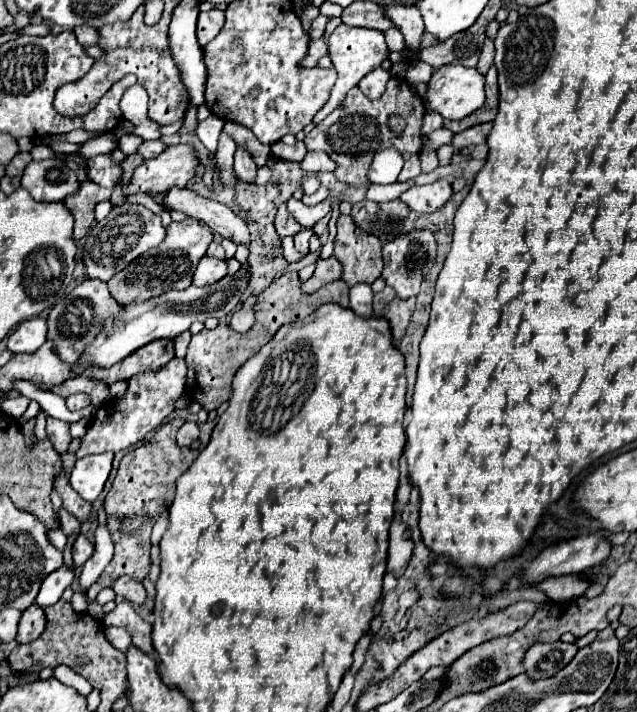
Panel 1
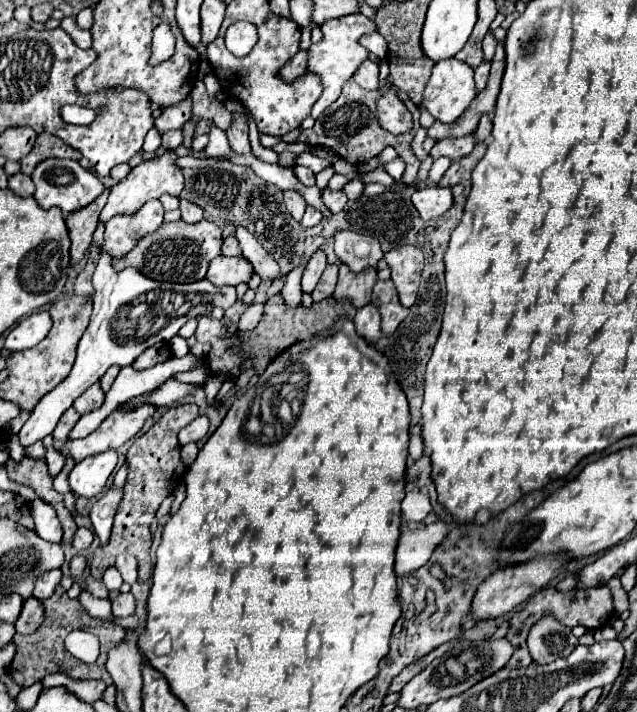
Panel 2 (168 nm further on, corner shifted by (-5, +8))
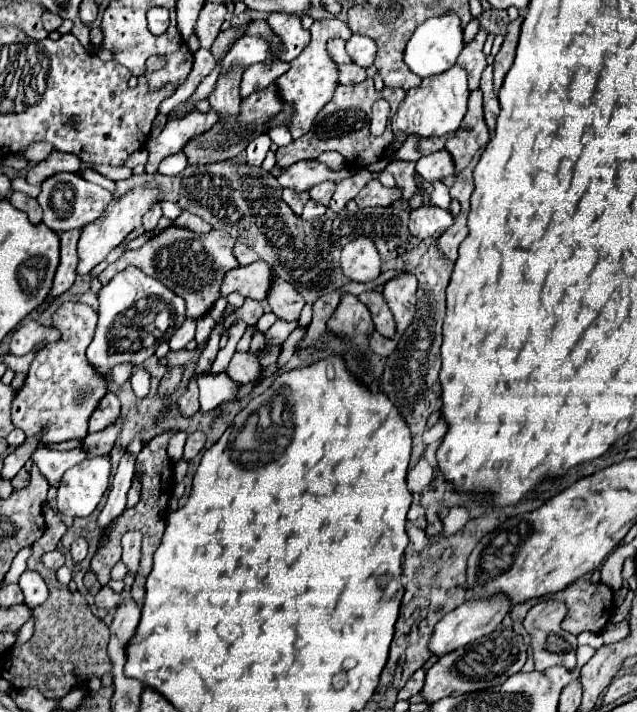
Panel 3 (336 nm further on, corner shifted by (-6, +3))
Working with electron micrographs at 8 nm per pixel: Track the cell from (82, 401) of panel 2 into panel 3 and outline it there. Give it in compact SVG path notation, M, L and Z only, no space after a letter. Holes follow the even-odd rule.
M107 391L103 399L97 403L97 409L93 411L93 415L89 417L89 433L101 431L107 425L113 425L119 417L119 411L121 411L121 405L119 405L117 395Z

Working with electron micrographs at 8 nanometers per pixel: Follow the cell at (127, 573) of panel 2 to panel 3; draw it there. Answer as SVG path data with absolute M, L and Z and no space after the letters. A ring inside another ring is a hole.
M129 531L123 535L123 557L121 557L121 561L127 565L131 575L135 575L139 569L139 557L141 557L141 533Z

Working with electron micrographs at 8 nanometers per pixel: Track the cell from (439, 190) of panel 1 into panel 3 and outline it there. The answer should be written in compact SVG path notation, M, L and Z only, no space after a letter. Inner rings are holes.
M421 205L419 209L411 211L409 231L419 239L427 239L431 235L443 233L453 223L453 215L447 209L437 205Z

